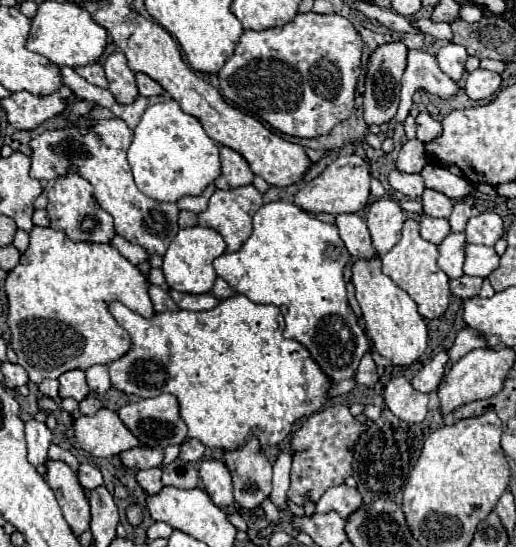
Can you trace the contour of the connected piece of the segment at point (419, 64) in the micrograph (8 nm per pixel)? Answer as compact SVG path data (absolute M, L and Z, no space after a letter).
M409 50L407 68L403 74L403 88L401 88L401 102L395 114L397 122L403 122L413 106L413 94L417 90L429 90L439 98L451 98L457 94L459 86L441 72L433 54L425 50Z

